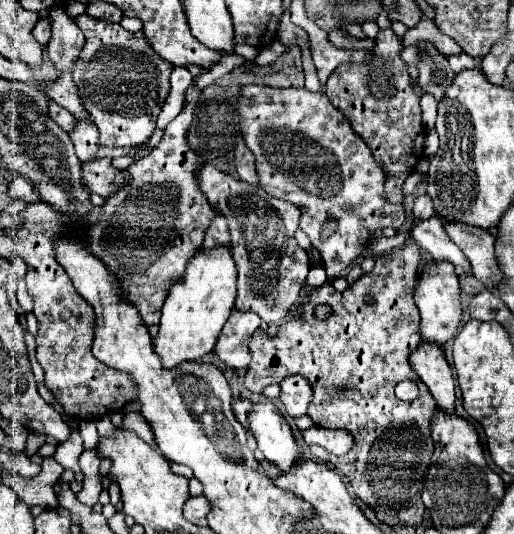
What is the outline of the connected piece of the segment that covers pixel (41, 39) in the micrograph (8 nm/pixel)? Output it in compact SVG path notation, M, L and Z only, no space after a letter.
M41 18L33 28L33 36L41 46L47 46L47 40L51 38L51 22L47 18Z

